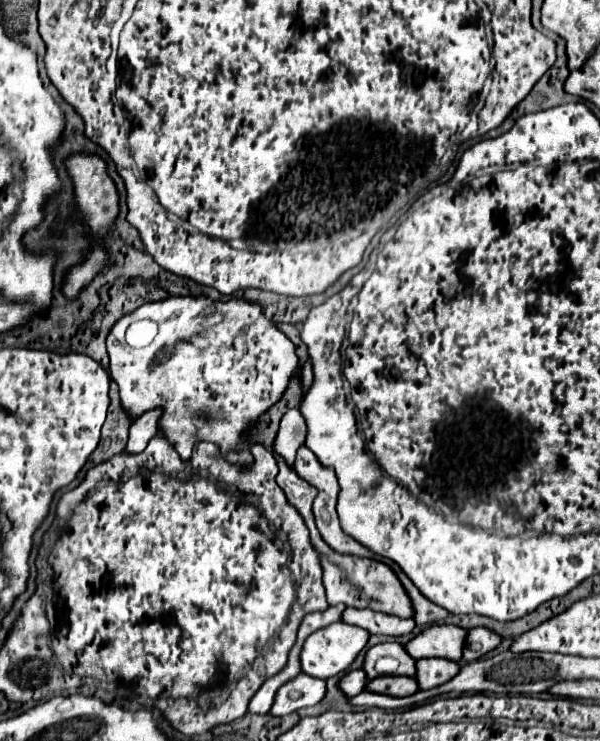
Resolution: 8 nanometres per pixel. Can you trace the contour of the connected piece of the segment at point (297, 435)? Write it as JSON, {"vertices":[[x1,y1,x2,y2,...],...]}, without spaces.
{"vertices":[[293,408,289,410,283,420,281,420,281,428,279,428,279,434,273,442,273,452,279,454,287,466,293,468,293,462,295,462,295,452,299,450,299,446,305,444,305,436,307,436,307,428,305,428,305,418,303,414]]}

